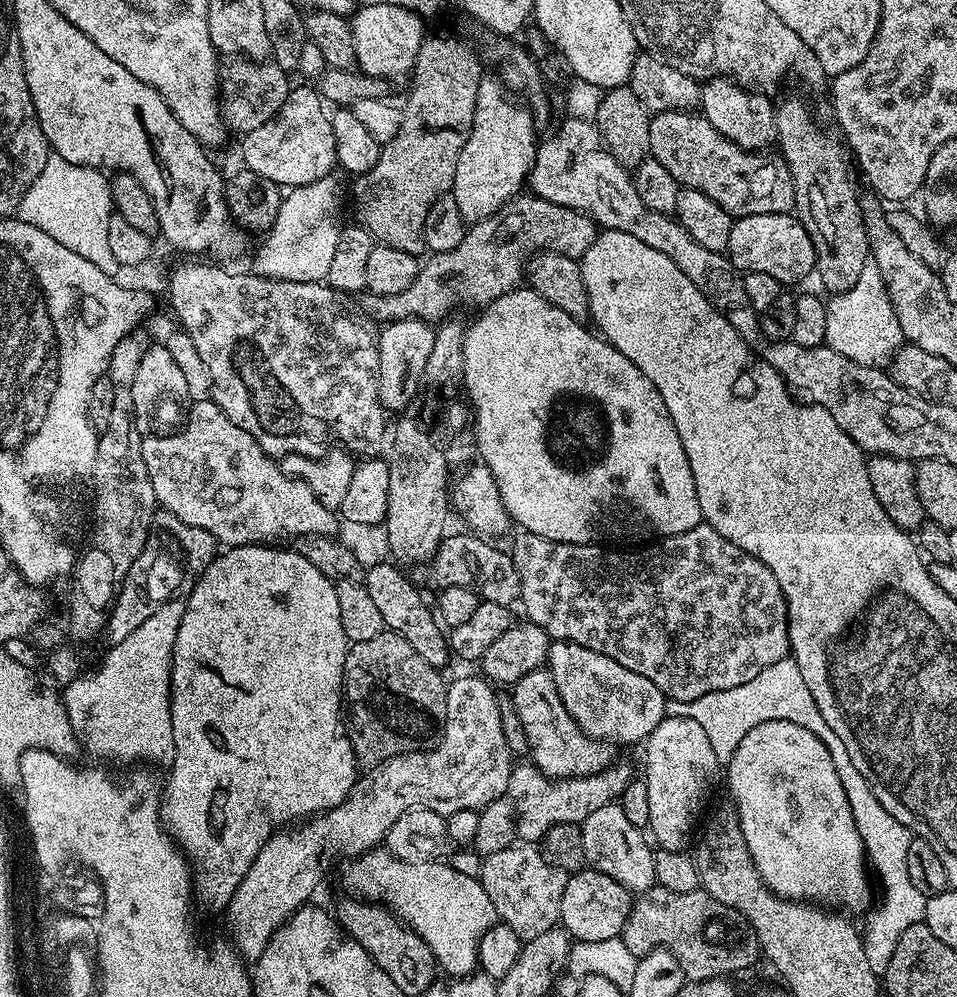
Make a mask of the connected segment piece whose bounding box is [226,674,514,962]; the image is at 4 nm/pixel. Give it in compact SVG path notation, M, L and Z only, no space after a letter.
M475 675L460 676L448 684L444 734L431 748L423 752L395 756L385 764L365 771L350 790L348 799L338 806L305 819L299 826L277 830L265 839L258 850L258 858L254 858L250 870L246 870L246 876L242 878L242 882L238 882L238 890L234 890L226 909L229 932L227 935L245 961L255 962L262 954L262 950L266 950L273 934L299 908L309 903L308 899L315 894L316 887L323 882L324 875L331 870L335 860L355 858L368 849L377 847L390 830L390 826L394 826L394 822L398 822L398 818L402 818L406 810L429 808L445 814L467 808L482 810L502 795L506 790L506 782L510 782L514 757L506 746L506 737L502 735L502 718L498 714L497 693L483 675Z

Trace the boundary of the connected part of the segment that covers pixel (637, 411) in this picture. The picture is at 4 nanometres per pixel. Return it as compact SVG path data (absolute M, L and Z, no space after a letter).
M517 286L511 292L502 294L494 302L483 309L484 312L473 324L467 325L464 334L464 379L463 391L468 391L468 400L476 407L476 450L479 459L494 474L494 482L498 482L498 494L502 494L502 506L506 506L511 523L530 534L538 534L542 538L550 538L556 544L584 544L584 536L588 536L588 504L592 504L592 496L600 496L604 492L604 480L612 484L620 484L620 492L628 492L628 496L636 496L640 504L644 504L644 512L664 528L664 537L682 534L686 530L694 530L694 526L702 523L698 494L694 486L694 474L690 474L690 462L686 458L686 450L682 450L682 438L678 438L678 430L674 430L674 422L670 418L670 410L666 410L666 402L662 402L662 394L656 387L607 340L601 338L591 327L581 321L570 318L558 306L546 302L542 294L538 294L531 286Z

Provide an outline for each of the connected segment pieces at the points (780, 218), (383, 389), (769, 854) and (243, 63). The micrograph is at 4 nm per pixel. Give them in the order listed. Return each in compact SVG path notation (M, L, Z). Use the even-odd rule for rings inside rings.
M754 214L733 219L726 255L737 272L770 274L778 278L781 286L811 277L816 266L814 242L792 214Z
M394 320L381 328L384 329L378 332L378 394L389 413L399 414L420 386L420 375L426 370L436 328L427 320Z
M775 720L774 722L764 722L754 726L742 742L738 742L738 750L726 761L728 768L728 792L732 795L731 803L736 809L740 825L742 826L742 838L746 840L746 846L750 852L750 858L764 885L777 896L783 896L785 900L799 900L801 902L811 902L817 906L835 906L845 913L852 912L867 913L873 907L872 884L870 878L870 865L866 859L864 844L859 836L858 826L855 825L854 814L851 813L850 802L847 800L846 790L843 789L842 781L835 770L834 762L830 758L830 750L820 739L806 726L798 726L798 722L786 722L785 720Z
M240 58L229 64L232 65L225 67L220 77L220 111L233 133L247 134L250 130L258 130L258 126L270 122L270 118L278 114L290 91L290 76L275 62Z

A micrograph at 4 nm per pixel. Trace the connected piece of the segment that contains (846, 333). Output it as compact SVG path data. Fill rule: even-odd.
M869 262L862 266L862 275L858 277L858 282L854 282L850 290L835 293L827 301L827 305L824 339L827 347L850 358L850 362L858 362L862 366L884 368L891 365L892 357L905 343L905 338L902 326L898 326L886 282L882 282L882 274L876 264Z

